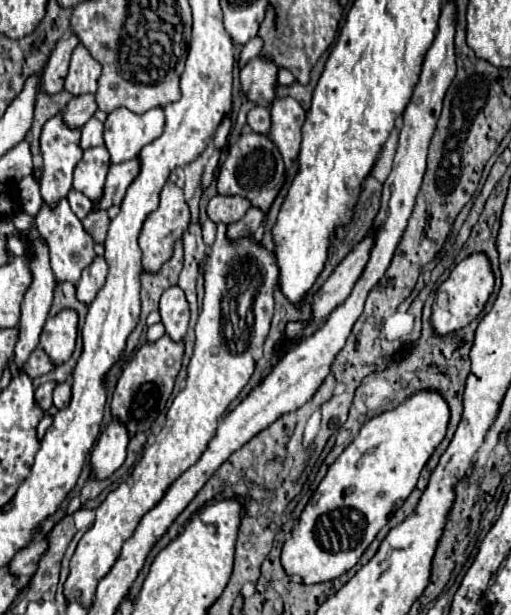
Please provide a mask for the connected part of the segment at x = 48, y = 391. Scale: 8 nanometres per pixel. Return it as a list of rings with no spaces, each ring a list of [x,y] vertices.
[[[48,381],[48,383],[42,383],[36,389],[36,401],[44,411],[48,411],[52,407],[52,391],[54,391],[54,387],[56,387],[56,381]]]

